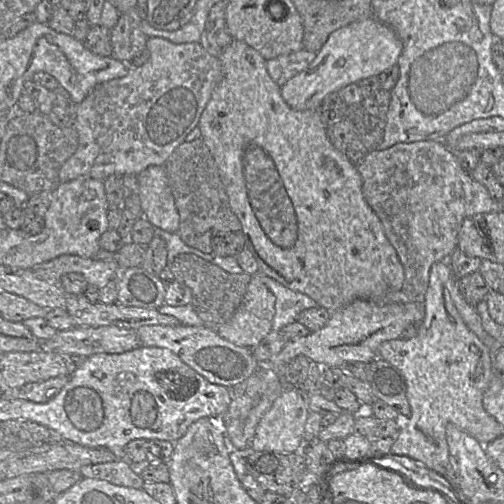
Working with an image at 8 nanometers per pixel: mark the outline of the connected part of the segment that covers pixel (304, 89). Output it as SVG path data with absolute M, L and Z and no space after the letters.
M374 17L355 21L332 32L310 66L281 87L281 95L294 110L315 110L327 95L397 64L401 51L402 42L389 26Z

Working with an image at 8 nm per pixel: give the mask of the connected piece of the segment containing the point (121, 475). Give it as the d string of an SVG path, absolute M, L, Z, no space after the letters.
M126 459L87 465L80 469L82 478L103 480L116 486L141 489L144 481L134 473Z

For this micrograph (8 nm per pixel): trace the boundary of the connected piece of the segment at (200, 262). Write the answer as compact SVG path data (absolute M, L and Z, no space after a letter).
M181 253L170 265L175 281L188 286L192 291L192 306L204 325L217 330L234 315L245 296L252 276L248 273L229 273L219 266L191 253Z

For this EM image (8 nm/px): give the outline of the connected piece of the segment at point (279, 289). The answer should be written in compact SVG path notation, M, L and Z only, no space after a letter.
M261 275L261 279L276 297L273 331L281 330L284 326L297 321L303 310L318 306L308 295L290 289L268 275Z

